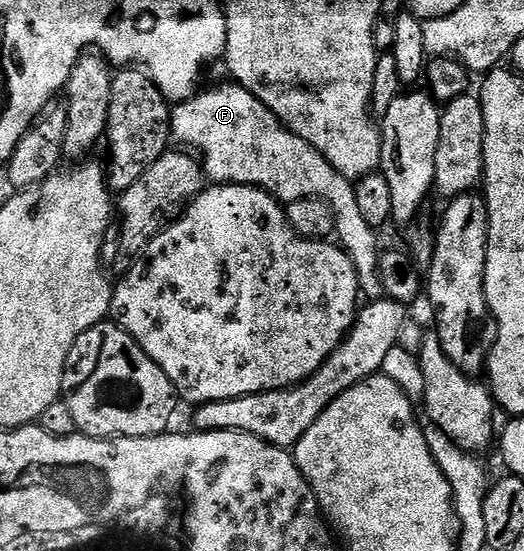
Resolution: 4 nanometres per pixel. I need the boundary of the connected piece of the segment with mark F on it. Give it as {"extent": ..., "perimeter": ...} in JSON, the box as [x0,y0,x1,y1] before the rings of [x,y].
{"extent":[171,83,386,301],"perimeter":[[[236,83],[228,84],[176,102],[171,115],[172,140],[196,154],[210,182],[255,185],[282,203],[314,197],[332,206],[337,218],[336,240],[355,263],[362,294],[369,301],[382,300],[386,296],[379,271],[383,245],[377,242],[378,230],[367,223],[355,200],[354,182],[335,171],[318,149],[292,133],[251,91]]]}

